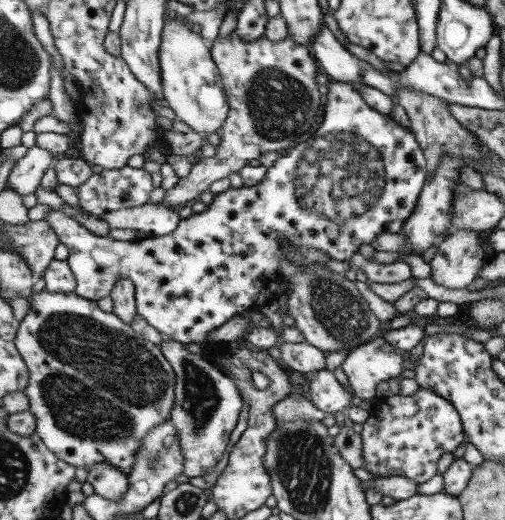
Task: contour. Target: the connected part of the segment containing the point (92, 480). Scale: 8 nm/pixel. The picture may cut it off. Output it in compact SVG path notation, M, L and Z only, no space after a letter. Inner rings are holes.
M98 462L89 470L86 481L93 486L97 494L117 502L122 500L130 489L128 475L108 462Z

